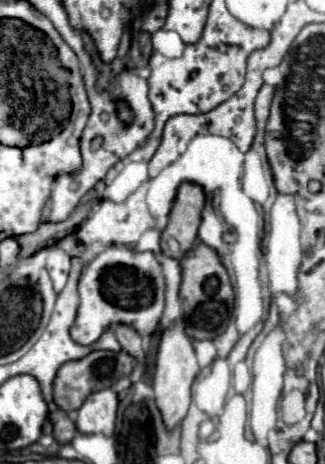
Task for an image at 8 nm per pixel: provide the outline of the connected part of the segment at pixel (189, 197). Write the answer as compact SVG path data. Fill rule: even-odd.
M185 182L177 190L173 210L169 214L169 224L161 236L161 248L169 254L167 240L175 238L183 252L187 252L197 240L197 230L201 224L201 210L205 204L205 192L199 184Z

